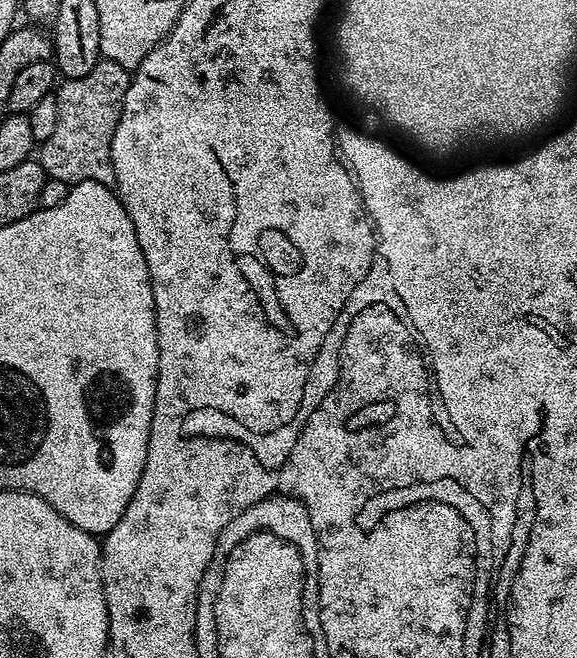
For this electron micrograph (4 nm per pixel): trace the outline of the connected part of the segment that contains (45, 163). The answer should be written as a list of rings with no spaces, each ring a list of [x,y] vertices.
[[[101,58],[90,74],[82,74],[82,78],[73,80],[65,79],[55,89],[58,126],[38,148],[40,165],[48,177],[69,185],[78,182],[115,185],[112,139],[124,109],[129,79],[129,69],[118,66],[113,60]]]

